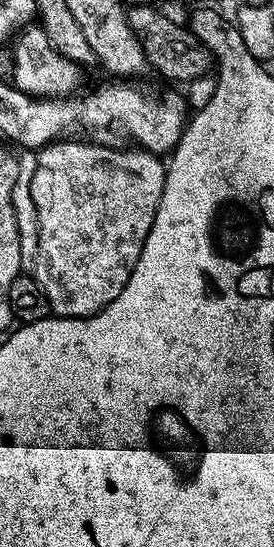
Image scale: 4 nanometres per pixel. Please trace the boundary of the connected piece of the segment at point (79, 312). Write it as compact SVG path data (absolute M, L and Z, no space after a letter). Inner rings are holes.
M90 141L48 143L46 147L38 152L38 155L39 164L36 165L35 172L29 176L31 204L35 207L39 223L39 244L37 245L37 257L35 258L34 277L41 285L41 289L49 301L52 312L56 316L68 319L82 319L88 315L95 315L98 311L106 309L118 297L121 289L125 289L125 285L141 257L141 249L145 245L145 237L149 237L149 229L153 225L155 214L159 208L159 202L163 196L163 186L167 176L164 160L158 155L152 155L150 151L102 147L100 143L92 143Z

